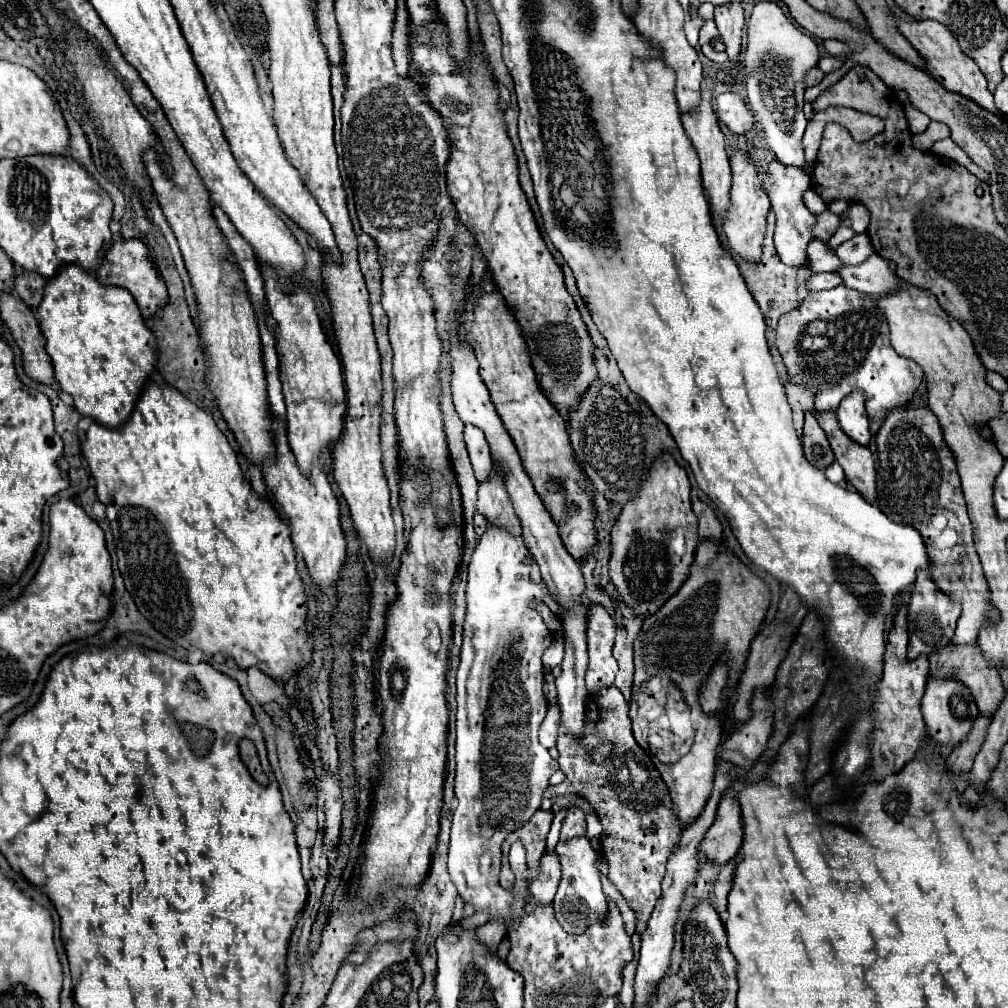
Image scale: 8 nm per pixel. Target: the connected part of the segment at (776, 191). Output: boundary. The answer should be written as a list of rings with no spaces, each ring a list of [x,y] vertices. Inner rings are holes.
[[[771,161],[771,163],[767,163],[767,167],[763,171],[761,185],[771,199],[771,209],[777,215],[775,249],[777,249],[779,259],[791,267],[805,265],[805,247],[813,239],[809,233],[809,227],[815,223],[815,215],[811,215],[803,203],[803,193],[811,187],[811,177],[797,167],[785,167],[779,161]]]

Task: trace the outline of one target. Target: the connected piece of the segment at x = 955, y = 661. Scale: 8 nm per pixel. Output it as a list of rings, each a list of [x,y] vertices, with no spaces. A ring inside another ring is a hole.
[[[945,645],[943,649],[935,651],[929,655],[929,669],[931,669],[931,677],[933,679],[957,679],[963,685],[967,685],[967,689],[971,691],[979,713],[989,713],[995,715],[995,709],[999,709],[1003,697],[1005,697],[1005,689],[999,677],[999,671],[993,669],[985,657],[981,655],[981,649],[977,645],[965,645],[965,647],[957,647],[957,645]]]

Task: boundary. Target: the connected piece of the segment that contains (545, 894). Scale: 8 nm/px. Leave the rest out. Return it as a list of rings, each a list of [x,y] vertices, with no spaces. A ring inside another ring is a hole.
[[[555,853],[551,855],[543,855],[539,869],[537,869],[537,877],[529,883],[529,893],[531,897],[539,903],[539,905],[551,905],[557,885],[561,879],[561,865]]]

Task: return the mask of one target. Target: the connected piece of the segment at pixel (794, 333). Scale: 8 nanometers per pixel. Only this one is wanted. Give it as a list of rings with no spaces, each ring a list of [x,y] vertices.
[[[843,285],[807,295],[799,307],[785,313],[775,329],[775,349],[787,369],[787,377],[795,385],[813,391],[815,413],[831,413],[855,389],[865,393],[865,409],[871,421],[871,431],[877,433],[891,409],[909,405],[917,397],[917,387],[923,381],[923,371],[911,359],[897,355],[889,343],[889,327],[883,313],[877,309],[877,297],[847,289]]]

